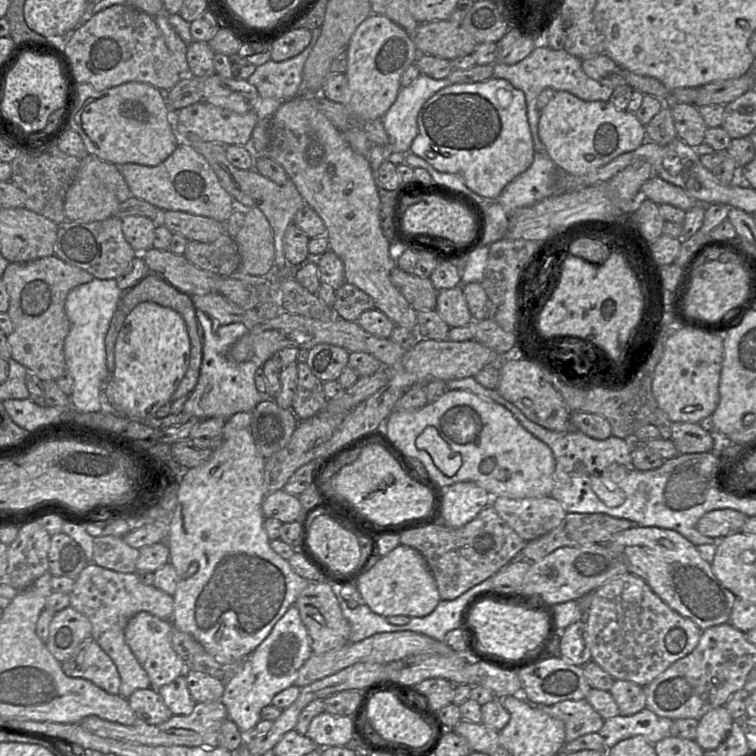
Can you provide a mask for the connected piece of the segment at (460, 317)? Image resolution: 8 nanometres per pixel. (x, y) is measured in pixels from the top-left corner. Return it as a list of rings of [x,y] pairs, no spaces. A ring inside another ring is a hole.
[[[461,285],[438,290],[436,310],[450,327],[466,326],[474,321]]]

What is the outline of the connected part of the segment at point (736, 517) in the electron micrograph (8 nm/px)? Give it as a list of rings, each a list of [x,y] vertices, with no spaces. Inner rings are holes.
[[[716,509],[704,514],[697,522],[697,530],[704,536],[722,539],[740,532],[748,517],[732,509]]]

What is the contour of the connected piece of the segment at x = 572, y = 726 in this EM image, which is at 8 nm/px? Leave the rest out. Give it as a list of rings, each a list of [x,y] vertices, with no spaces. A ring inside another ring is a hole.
[[[586,698],[535,706],[551,717],[564,722],[566,742],[571,742],[588,733],[598,732],[605,721]]]

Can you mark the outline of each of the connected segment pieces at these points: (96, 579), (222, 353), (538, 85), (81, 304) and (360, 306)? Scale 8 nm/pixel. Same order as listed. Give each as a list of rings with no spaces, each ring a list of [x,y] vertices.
[[[90,562],[76,578],[74,588],[69,595],[70,606],[89,619],[92,624],[92,638],[115,663],[121,680],[119,694],[127,699],[135,690],[151,687],[151,681],[147,672],[125,641],[125,628],[129,620],[142,611],[149,612],[161,619],[167,619],[171,622],[174,609],[173,596],[156,588],[154,585],[143,584],[138,579],[137,573],[120,573],[103,568],[92,562]]]
[[[196,310],[198,322],[203,330],[203,358],[197,385],[184,405],[183,411],[190,414],[193,419],[221,418],[229,419],[238,412],[252,412],[264,399],[271,399],[260,393],[255,386],[254,375],[261,368],[261,361],[234,362],[229,360],[229,350],[232,345],[250,330],[243,323],[223,325],[209,314]]]
[[[549,46],[536,47],[523,60],[513,65],[502,63],[493,64],[493,77],[507,80],[514,88],[525,95],[527,119],[531,131],[535,152],[545,152],[545,147],[538,136],[539,110],[537,97],[545,88],[555,91],[567,91],[584,101],[608,101],[613,89],[604,86],[589,77],[582,69],[582,60],[566,52],[564,49],[555,50]]]
[[[94,277],[92,281],[72,289],[66,297],[65,312],[70,321],[70,330],[64,341],[64,355],[66,369],[74,379],[70,401],[77,411],[101,411],[100,395],[108,380],[105,337],[123,293],[116,279]]]
[[[345,282],[335,290],[332,309],[337,316],[347,321],[357,322],[364,311],[374,308],[373,298],[353,284]]]

